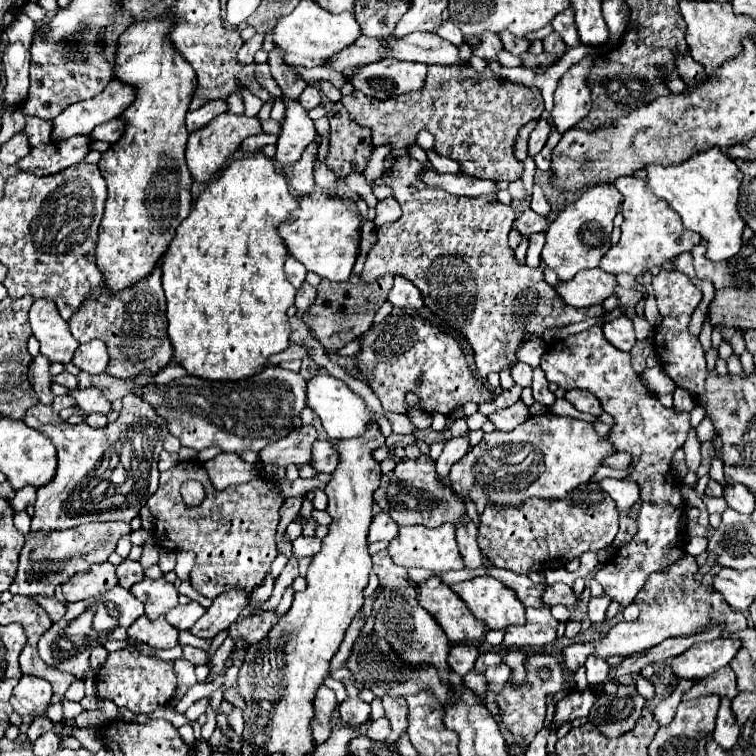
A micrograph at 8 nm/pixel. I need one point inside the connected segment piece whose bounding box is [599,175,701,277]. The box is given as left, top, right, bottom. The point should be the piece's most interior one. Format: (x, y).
(652, 234)

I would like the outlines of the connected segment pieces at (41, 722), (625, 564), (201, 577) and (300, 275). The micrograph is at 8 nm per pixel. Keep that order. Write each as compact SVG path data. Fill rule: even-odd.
M37 717L33 723L31 723L31 727L29 727L29 731L27 731L27 737L29 737L29 741L35 741L41 733L45 733L45 731L53 731L53 721L49 719L49 717Z
M599 325L577 335L569 335L567 339L547 347L541 359L541 369L545 371L547 381L557 383L563 389L573 385L599 397L603 411L613 417L607 441L613 443L615 451L631 455L631 473L627 479L637 483L641 491L637 533L627 545L619 547L605 565L599 565L593 571L605 593L625 607L633 603L635 595L653 571L665 571L669 565L685 557L683 515L687 503L681 497L681 481L671 471L671 457L687 439L691 427L689 413L677 411L675 407L663 407L657 395L641 383L641 377L631 367L629 353L623 353L607 343Z
M181 461L173 469L161 473L159 489L151 495L147 507L155 517L157 545L171 551L193 551L197 559L189 581L197 593L207 599L215 599L219 593L233 587L253 591L261 585L277 555L275 533L283 499L285 497L279 495L269 477L259 477L255 481L217 491L199 461ZM187 479L197 479L205 487L205 499L197 507L185 505L179 493L181 483Z
M289 257L289 259L285 261L285 275L287 275L287 279L291 281L291 285L293 285L295 289L299 289L301 283L305 281L307 271L305 271L305 267L303 267L299 261L295 261L293 257Z

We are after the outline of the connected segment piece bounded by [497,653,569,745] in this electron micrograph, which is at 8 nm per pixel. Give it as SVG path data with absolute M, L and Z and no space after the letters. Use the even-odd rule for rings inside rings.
M531 655L525 661L527 667L527 685L523 687L511 687L509 683L501 689L501 693L497 695L497 705L503 713L503 721L507 725L507 729L515 735L515 743L521 745L521 737L525 739L525 743L529 745L535 737L535 733L543 727L545 723L545 713L547 713L547 695L557 693L561 689L569 691L569 685L565 681L565 667L561 665L561 661L557 659L557 655ZM549 667L549 679L541 679L539 677L539 669Z

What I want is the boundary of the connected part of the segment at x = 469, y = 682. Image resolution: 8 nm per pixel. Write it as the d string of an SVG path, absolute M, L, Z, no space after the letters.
M471 671L471 673L467 673L463 679L465 679L465 685L467 685L469 689L473 689L473 691L477 691L481 697L485 697L487 681L485 681L483 675L477 675L475 671Z

